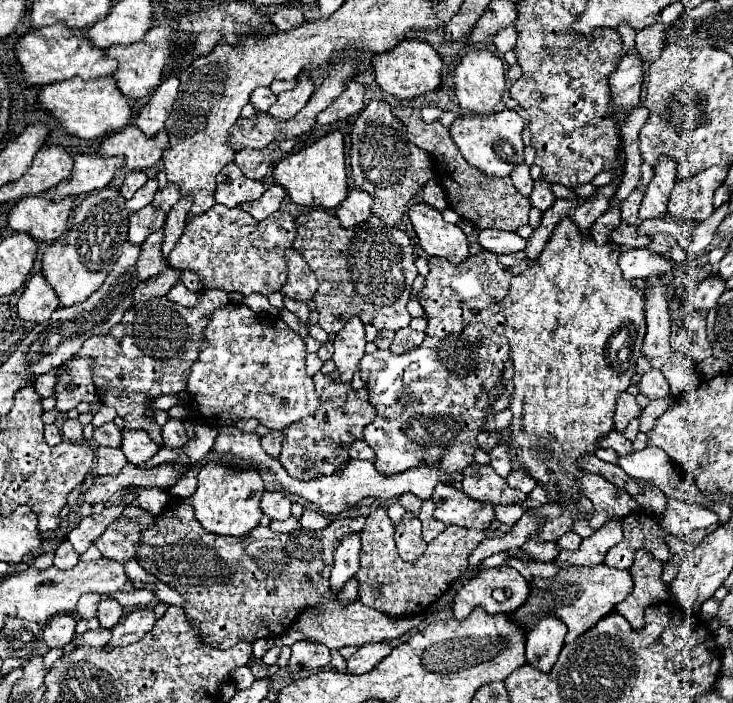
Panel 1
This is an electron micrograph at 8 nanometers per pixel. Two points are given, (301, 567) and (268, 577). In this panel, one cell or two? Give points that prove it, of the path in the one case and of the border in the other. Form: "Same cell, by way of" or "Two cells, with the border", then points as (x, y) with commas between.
Same cell, by way of (285, 568)

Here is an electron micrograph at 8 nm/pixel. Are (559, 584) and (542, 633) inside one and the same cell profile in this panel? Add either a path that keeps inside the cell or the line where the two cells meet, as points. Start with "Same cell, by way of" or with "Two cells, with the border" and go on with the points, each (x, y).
Two cells, with the border (526, 635), (530, 633), (540, 619), (547, 616), (557, 617), (567, 627), (565, 644)

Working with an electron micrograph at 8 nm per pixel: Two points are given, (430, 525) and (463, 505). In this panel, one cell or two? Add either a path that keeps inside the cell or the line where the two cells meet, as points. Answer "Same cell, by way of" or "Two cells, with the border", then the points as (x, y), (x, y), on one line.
Two cells, with the border (432, 498), (432, 501), (434, 501), (435, 503), (434, 517), (438, 519), (438, 521), (441, 521), (445, 526)

